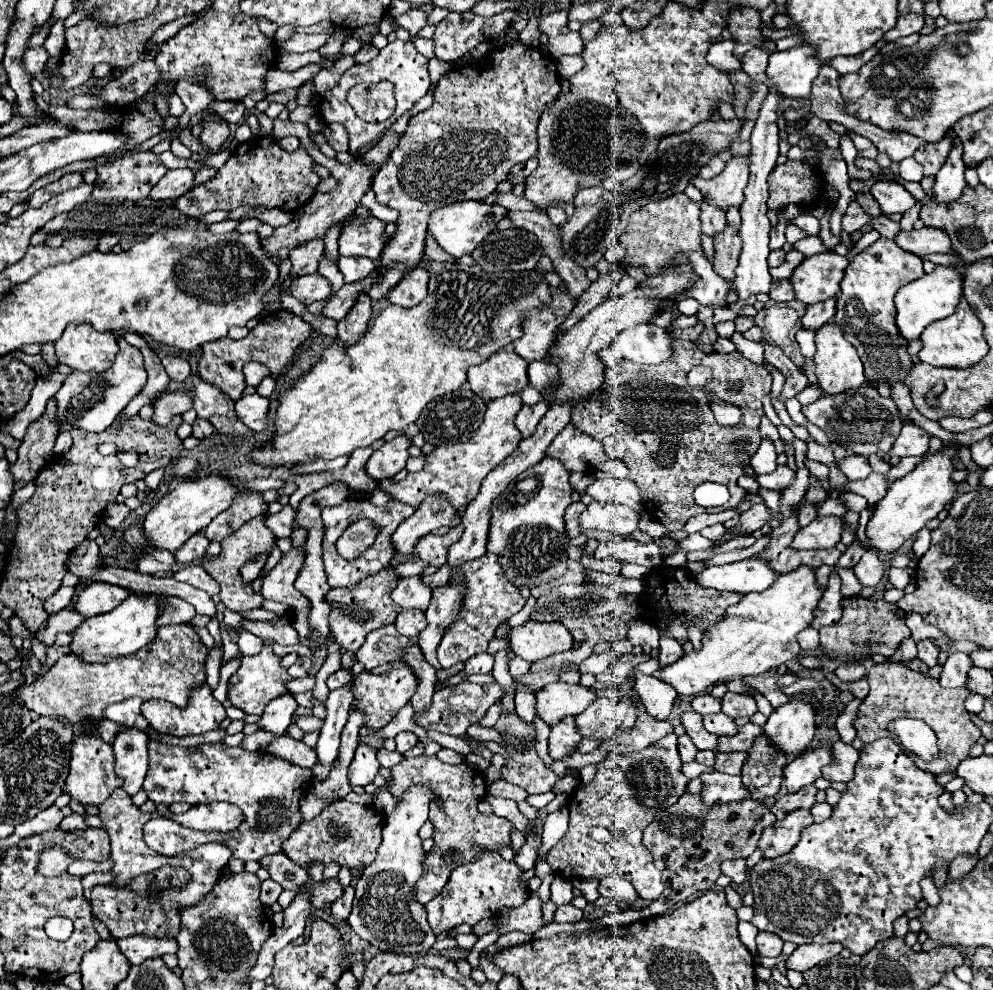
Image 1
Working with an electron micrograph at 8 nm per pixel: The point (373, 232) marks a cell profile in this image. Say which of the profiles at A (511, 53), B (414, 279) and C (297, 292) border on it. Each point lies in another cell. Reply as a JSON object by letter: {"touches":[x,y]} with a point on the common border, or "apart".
{"A":{"touches":[381,253]},"B":"apart","C":"apart"}

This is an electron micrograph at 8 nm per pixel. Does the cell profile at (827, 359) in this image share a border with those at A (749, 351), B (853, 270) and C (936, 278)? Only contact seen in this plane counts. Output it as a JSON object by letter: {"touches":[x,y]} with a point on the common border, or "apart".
{"A":"apart","B":{"touches":[854,349]},"C":"apart"}

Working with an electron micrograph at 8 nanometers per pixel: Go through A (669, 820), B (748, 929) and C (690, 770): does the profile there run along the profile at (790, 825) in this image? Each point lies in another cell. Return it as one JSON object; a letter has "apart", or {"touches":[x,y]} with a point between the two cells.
{"A":{"touches":[762,831]},"B":"apart","C":"apart"}

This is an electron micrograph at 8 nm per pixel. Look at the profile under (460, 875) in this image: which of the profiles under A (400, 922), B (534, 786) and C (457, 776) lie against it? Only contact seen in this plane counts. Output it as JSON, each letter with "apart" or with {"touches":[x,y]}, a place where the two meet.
{"A":{"touches":[428,921]},"B":"apart","C":{"touches":[458,866]}}

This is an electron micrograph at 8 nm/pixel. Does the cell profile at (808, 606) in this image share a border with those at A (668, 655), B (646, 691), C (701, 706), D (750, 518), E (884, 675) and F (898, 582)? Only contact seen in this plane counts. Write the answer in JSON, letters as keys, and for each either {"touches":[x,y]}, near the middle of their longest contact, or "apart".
{"A":{"touches":[671,663]},"B":{"touches":[665,682]},"C":{"touches":[701,692]},"D":"apart","E":"apart","F":"apart"}

